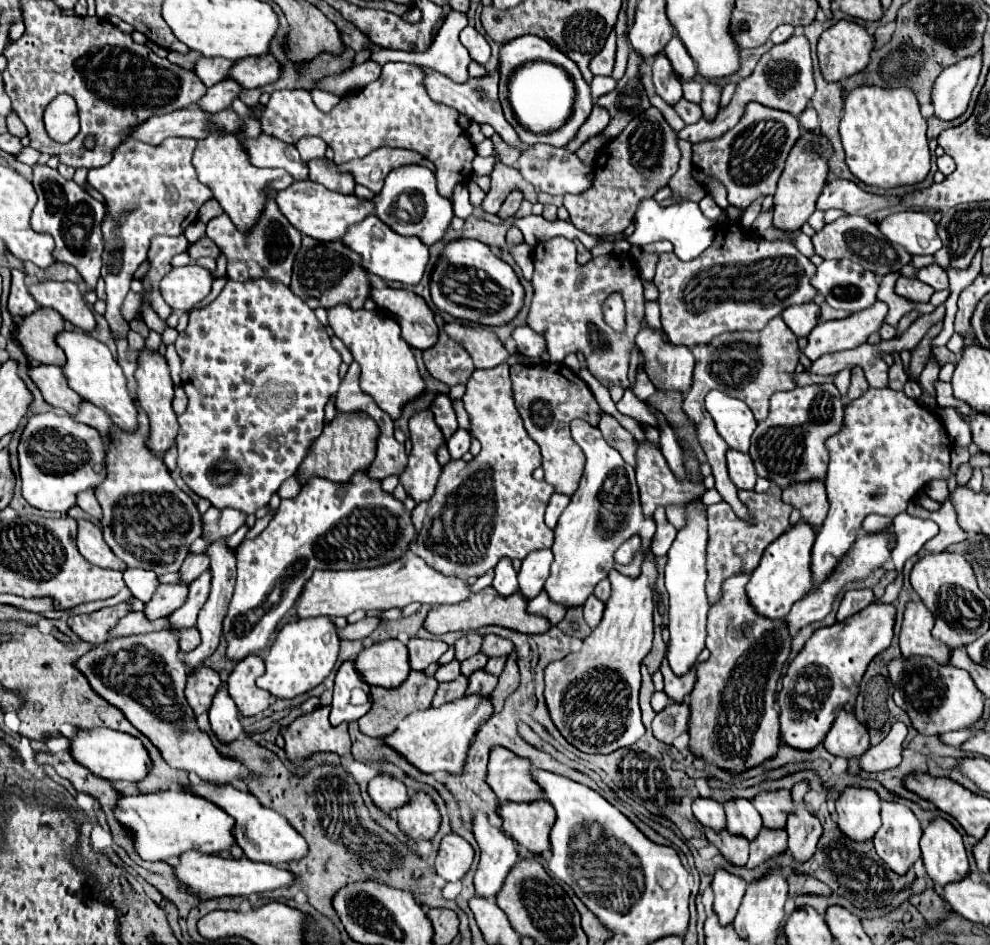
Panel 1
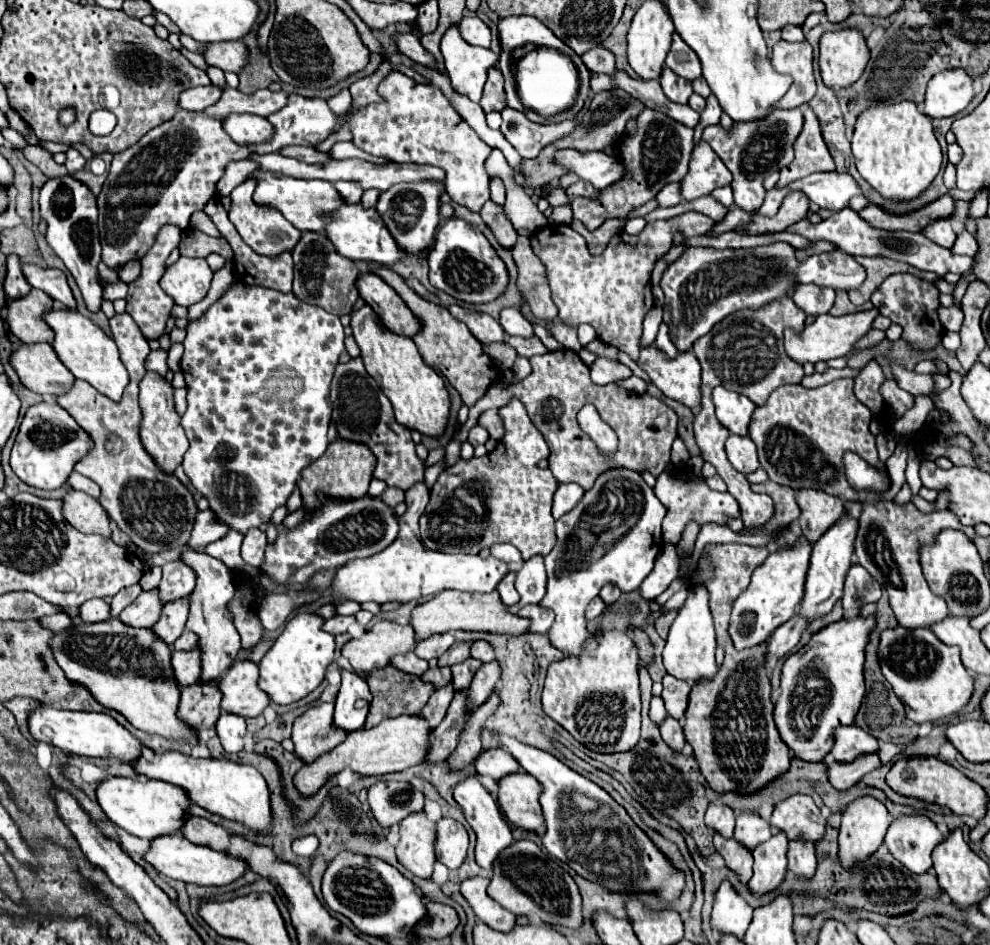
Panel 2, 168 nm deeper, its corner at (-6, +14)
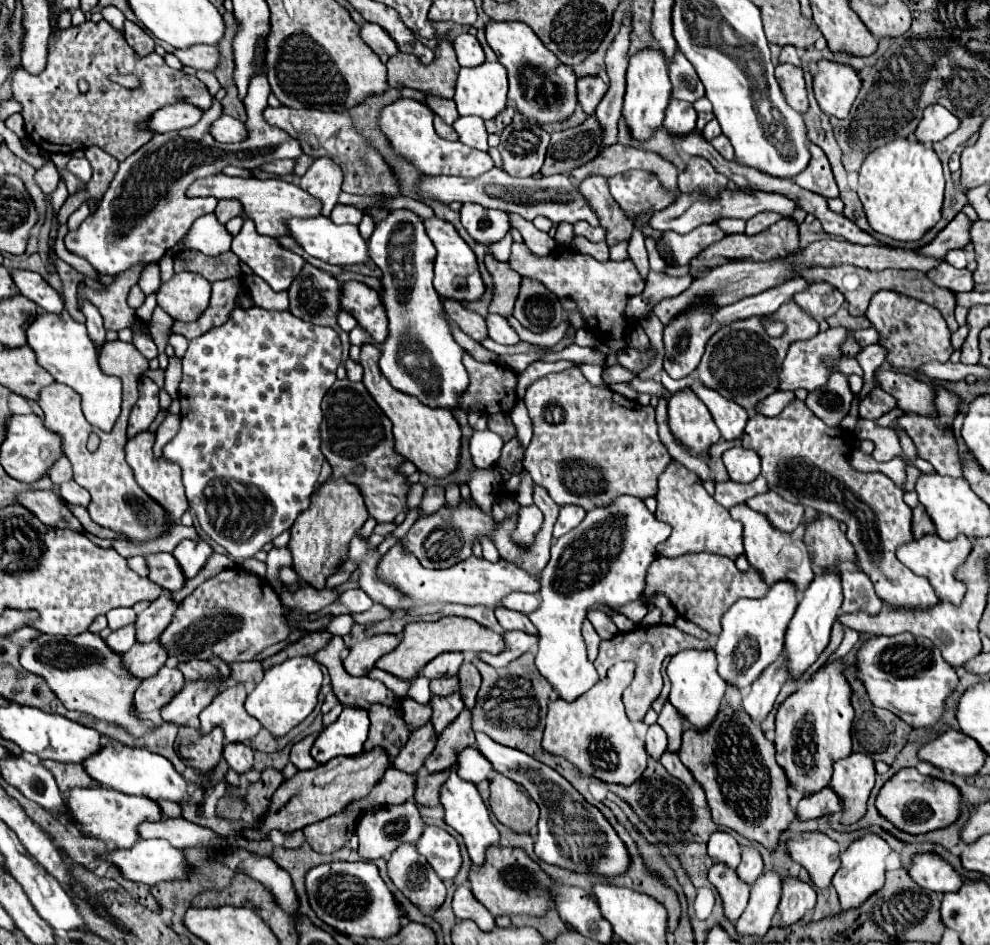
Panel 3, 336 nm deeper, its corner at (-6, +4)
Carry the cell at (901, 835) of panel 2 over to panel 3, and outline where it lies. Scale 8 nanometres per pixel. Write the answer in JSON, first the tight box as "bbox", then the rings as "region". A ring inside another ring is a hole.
{"bbox":[909,855,963,893],"region":[[[915,855],[909,875],[921,887],[935,893],[953,893],[963,885],[963,879],[953,871],[953,867],[937,855]]]}

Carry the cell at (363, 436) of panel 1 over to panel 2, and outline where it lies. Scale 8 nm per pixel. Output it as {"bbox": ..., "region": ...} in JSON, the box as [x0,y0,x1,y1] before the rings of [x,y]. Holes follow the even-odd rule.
{"bbox":[299,437,377,509],"region":[[[337,437],[333,443],[329,443],[327,453],[321,455],[321,459],[313,461],[313,465],[309,465],[301,471],[299,489],[301,489],[301,495],[303,495],[305,509],[315,509],[317,491],[323,491],[325,495],[341,497],[341,499],[363,497],[369,489],[375,461],[377,459],[373,457],[373,453],[367,445],[361,445],[357,441],[341,441],[341,437]]]}

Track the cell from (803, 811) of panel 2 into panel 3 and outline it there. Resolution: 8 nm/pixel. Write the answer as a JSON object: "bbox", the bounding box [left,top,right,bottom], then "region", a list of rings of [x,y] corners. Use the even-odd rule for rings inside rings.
{"bbox":[787,833,841,889],"region":[[[811,833],[809,839],[795,839],[787,843],[791,859],[803,865],[809,871],[811,883],[817,889],[825,889],[831,885],[837,867],[841,865],[839,845],[825,837],[823,833]]]}

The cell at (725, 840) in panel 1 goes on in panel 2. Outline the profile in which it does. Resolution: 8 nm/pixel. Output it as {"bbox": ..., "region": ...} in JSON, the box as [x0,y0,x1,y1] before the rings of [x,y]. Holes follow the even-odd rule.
{"bbox":[713,833,753,883],"region":[[[719,833],[713,835],[713,845],[723,855],[725,865],[729,869],[733,869],[743,883],[747,883],[751,879],[751,873],[753,873],[751,871],[753,869],[753,855],[751,855],[751,851],[747,851],[735,837],[725,839]]]}

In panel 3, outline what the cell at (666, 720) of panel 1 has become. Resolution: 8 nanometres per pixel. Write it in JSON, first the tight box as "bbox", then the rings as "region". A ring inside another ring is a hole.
{"bbox":[661,751,693,789],"region":[[[665,751],[665,753],[663,753],[663,757],[661,757],[661,765],[667,769],[667,773],[669,773],[671,777],[675,777],[675,779],[679,779],[679,781],[683,781],[689,789],[693,787],[693,775],[689,775],[689,769],[681,763],[679,755]]]}

